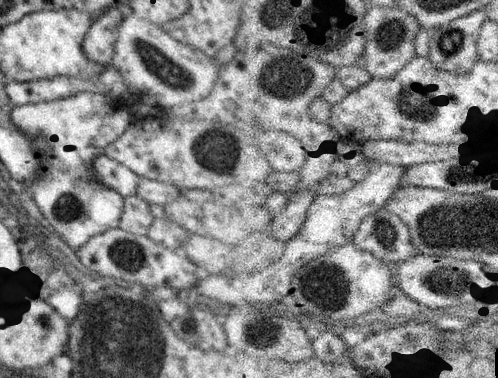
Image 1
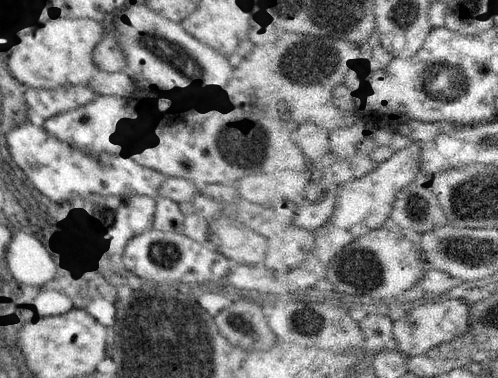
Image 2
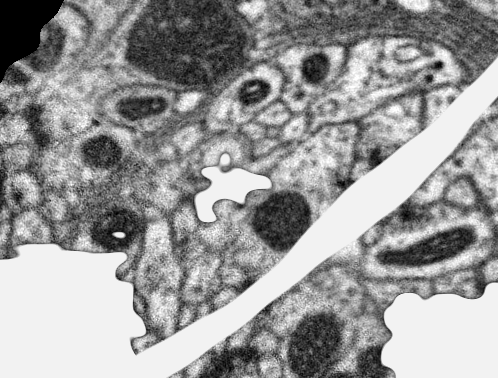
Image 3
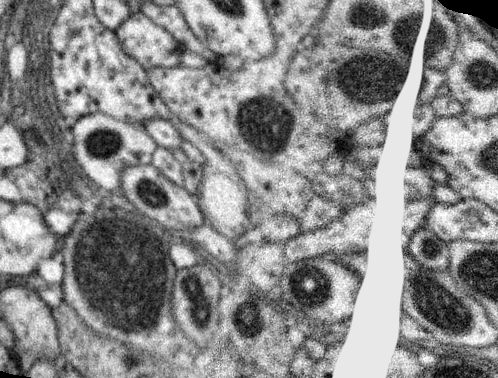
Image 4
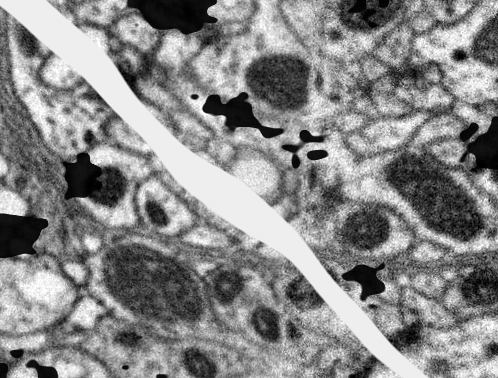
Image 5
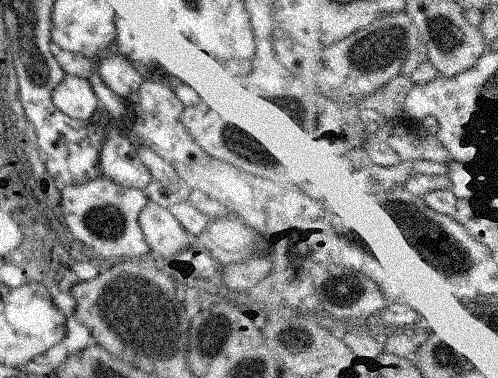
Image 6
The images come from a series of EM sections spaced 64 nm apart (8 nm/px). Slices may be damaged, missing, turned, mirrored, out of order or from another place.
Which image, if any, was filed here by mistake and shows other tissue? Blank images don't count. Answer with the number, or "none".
none

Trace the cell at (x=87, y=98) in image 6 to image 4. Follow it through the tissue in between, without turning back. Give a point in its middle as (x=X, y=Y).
(x=112, y=11)

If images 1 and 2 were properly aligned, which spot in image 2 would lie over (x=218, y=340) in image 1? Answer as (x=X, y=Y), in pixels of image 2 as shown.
(x=263, y=333)

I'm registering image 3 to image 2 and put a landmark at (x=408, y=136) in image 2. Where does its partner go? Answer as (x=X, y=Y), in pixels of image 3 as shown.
(x=197, y=374)

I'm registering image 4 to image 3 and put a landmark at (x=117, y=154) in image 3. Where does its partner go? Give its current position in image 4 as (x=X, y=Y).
(x=245, y=304)

